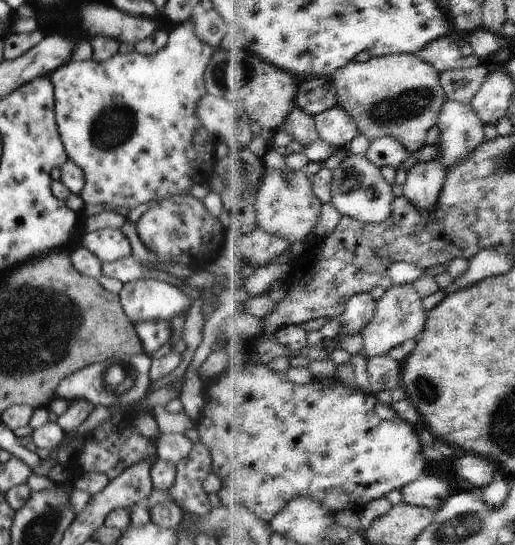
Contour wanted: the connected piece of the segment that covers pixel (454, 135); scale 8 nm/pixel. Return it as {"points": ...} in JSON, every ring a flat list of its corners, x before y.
{"points":[[448,100,443,106,443,113,440,115,438,126,442,133,436,144,436,147,439,148,439,155,436,160,444,163,449,172,452,167,465,163,479,146,487,141,485,122,474,110,472,103,464,104]]}

